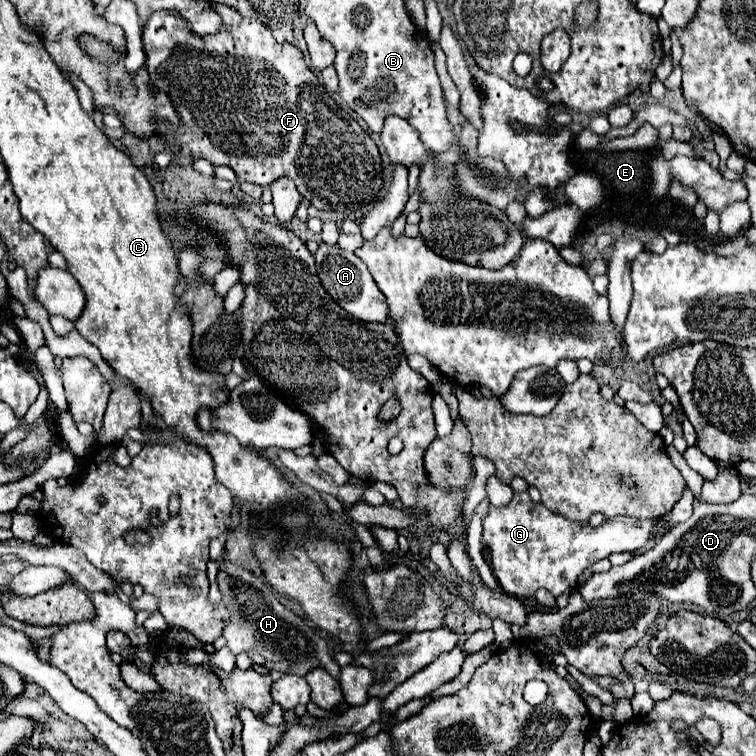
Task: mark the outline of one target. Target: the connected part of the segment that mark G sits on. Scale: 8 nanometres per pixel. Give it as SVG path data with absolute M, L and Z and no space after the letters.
M521 492L515 494L507 506L489 508L489 514L483 520L483 542L491 550L493 574L507 594L529 598L539 588L547 588L555 596L561 596L577 586L577 576L587 566L613 552L641 550L655 530L665 534L669 526L659 526L659 520L617 516L605 520L599 528L591 528L589 524L571 522L553 514L543 504L531 502L527 492Z

